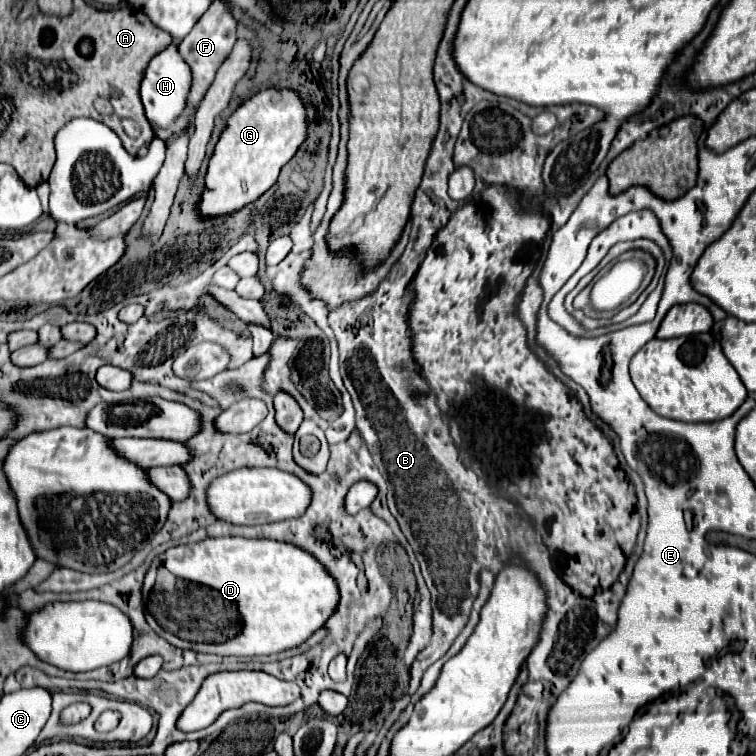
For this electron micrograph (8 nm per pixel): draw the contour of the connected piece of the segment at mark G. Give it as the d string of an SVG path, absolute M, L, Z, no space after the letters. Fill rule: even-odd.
M261 90L245 100L227 120L205 172L205 190L197 202L201 218L217 218L239 212L267 192L281 168L295 156L307 136L307 116L299 94L293 90Z

